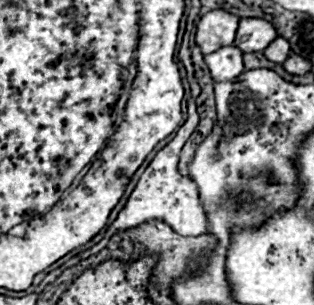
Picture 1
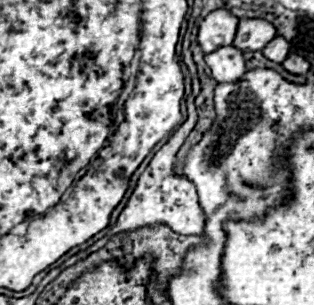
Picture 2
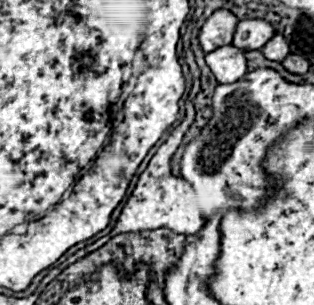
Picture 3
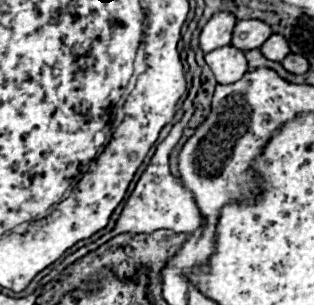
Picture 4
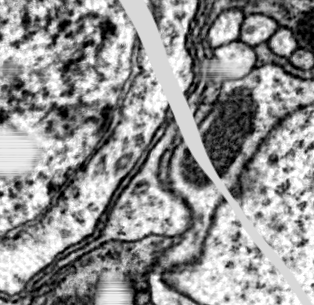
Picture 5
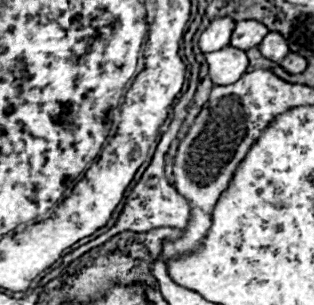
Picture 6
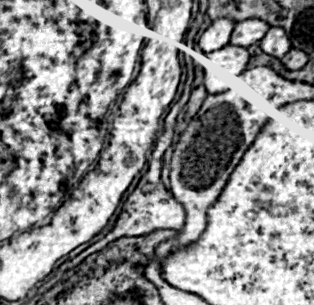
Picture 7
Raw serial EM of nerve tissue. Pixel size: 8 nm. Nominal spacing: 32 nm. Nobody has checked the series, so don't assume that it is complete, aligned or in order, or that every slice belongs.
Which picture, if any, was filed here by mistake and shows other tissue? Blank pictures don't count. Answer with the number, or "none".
none

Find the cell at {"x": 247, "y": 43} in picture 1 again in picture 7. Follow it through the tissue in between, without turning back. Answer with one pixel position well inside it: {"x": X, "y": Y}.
{"x": 247, "y": 34}

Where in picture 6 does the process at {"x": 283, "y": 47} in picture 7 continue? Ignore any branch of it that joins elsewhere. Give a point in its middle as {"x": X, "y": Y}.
{"x": 275, "y": 47}

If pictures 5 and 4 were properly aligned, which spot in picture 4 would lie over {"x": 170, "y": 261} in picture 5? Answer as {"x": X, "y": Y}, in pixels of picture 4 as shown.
{"x": 179, "y": 255}

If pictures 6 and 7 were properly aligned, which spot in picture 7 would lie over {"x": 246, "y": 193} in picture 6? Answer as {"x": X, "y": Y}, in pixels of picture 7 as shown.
{"x": 243, "y": 198}

